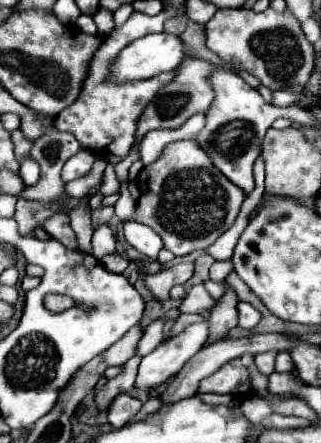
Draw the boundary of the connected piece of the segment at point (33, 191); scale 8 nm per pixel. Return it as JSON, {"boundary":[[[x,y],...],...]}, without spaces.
{"boundary":[[[50,129],[48,133],[40,135],[38,141],[32,141],[32,149],[30,149],[30,157],[40,163],[40,181],[36,185],[24,187],[16,197],[36,199],[40,203],[58,201],[64,191],[60,169],[78,151],[80,151],[80,143],[72,133]]]}

